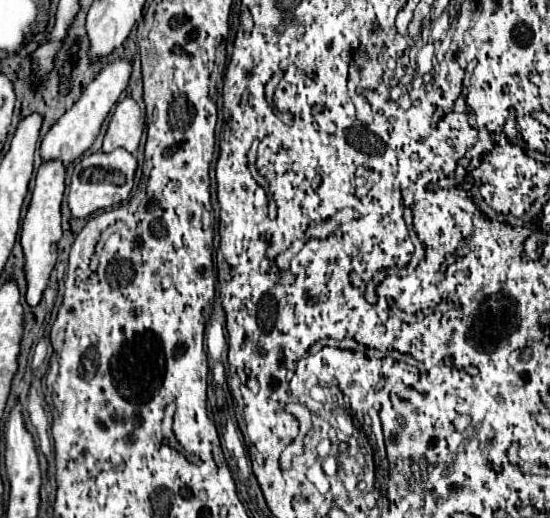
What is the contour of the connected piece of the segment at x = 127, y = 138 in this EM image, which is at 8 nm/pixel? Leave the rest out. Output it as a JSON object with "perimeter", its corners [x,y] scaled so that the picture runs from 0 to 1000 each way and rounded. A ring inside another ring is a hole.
{"perimeter":[[[227,187],[213,199],[209,218],[198,234],[198,245],[187,268],[187,292],[202,295],[205,288],[224,284],[242,295],[253,284],[256,261],[260,261],[256,210],[238,187]]]}

